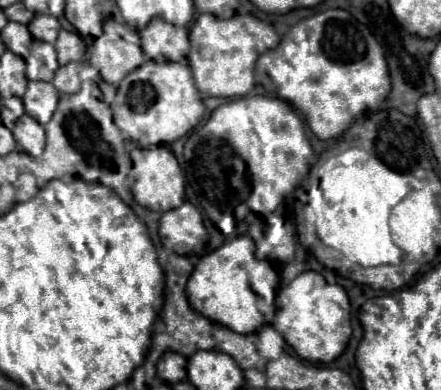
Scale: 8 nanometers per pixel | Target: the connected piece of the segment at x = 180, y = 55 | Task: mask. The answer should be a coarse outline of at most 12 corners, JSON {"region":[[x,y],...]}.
{"region":[[159,17],[139,31],[145,55],[157,63],[185,61],[185,27]]}

